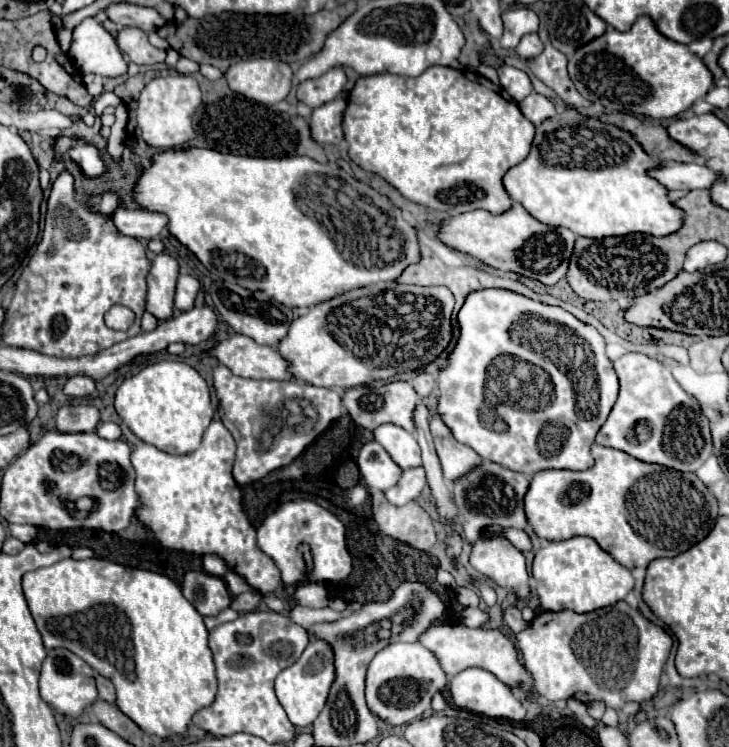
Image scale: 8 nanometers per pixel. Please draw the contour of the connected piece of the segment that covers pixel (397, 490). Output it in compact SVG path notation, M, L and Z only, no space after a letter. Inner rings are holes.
M419 465L413 469L405 469L401 479L397 481L397 485L393 485L393 489L385 491L385 495L393 505L405 505L409 501L419 499L419 495L423 493L425 487L427 487L425 469L423 469L423 465Z

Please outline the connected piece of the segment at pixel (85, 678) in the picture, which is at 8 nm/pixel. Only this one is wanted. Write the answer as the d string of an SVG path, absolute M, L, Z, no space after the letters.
M53 649L47 651L47 659L41 669L41 681L39 681L41 697L47 705L51 705L61 715L67 715L71 719L77 719L83 715L83 711L99 697L95 687L95 671L77 655L73 655L67 649Z

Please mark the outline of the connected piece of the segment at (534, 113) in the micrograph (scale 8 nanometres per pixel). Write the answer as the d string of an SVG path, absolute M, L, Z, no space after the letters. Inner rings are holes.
M535 91L519 103L519 109L523 111L523 115L525 115L535 127L539 127L545 119L549 119L549 117L555 115L553 103L551 103L547 97L543 97L543 95L535 93Z

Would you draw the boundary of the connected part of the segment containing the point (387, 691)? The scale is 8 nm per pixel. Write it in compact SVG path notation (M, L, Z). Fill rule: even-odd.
M391 643L379 651L367 669L365 699L373 715L381 717L389 725L405 725L423 715L431 707L431 697L443 691L447 675L439 667L439 661L421 643Z

